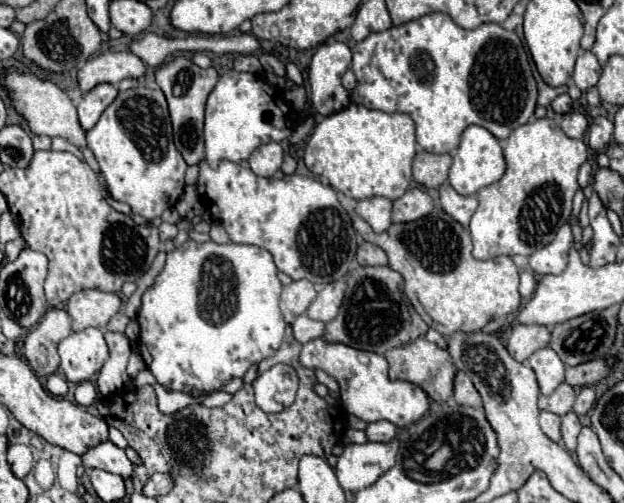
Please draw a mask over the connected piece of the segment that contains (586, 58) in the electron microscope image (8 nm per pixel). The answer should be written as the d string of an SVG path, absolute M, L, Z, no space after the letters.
M584 51L578 59L576 59L576 69L574 69L574 83L578 85L578 89L582 93L586 93L586 89L594 87L600 79L600 73L602 73L602 67L598 63L598 59L590 53L590 51Z

